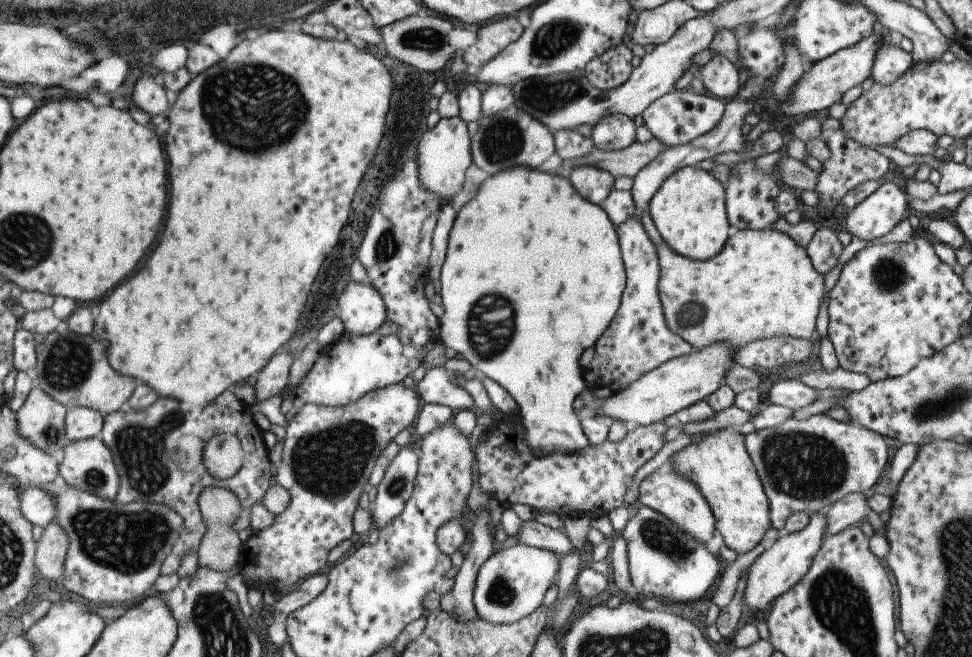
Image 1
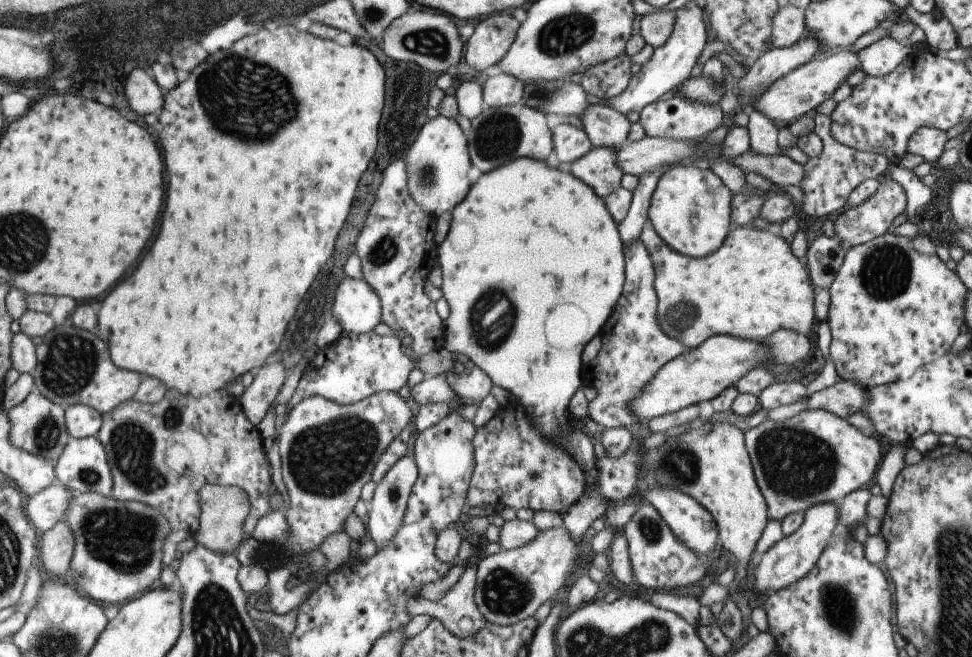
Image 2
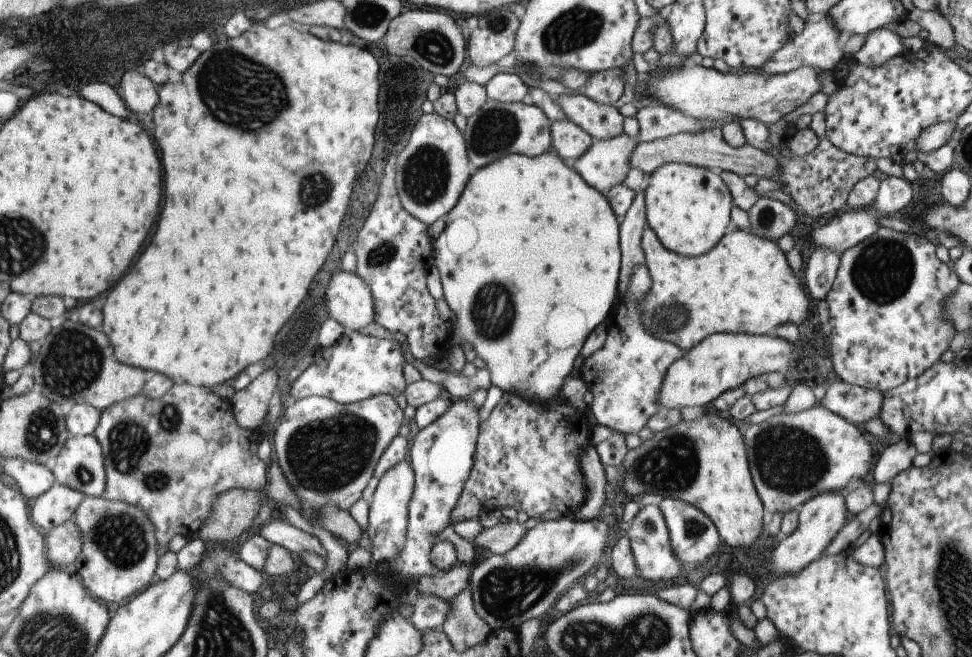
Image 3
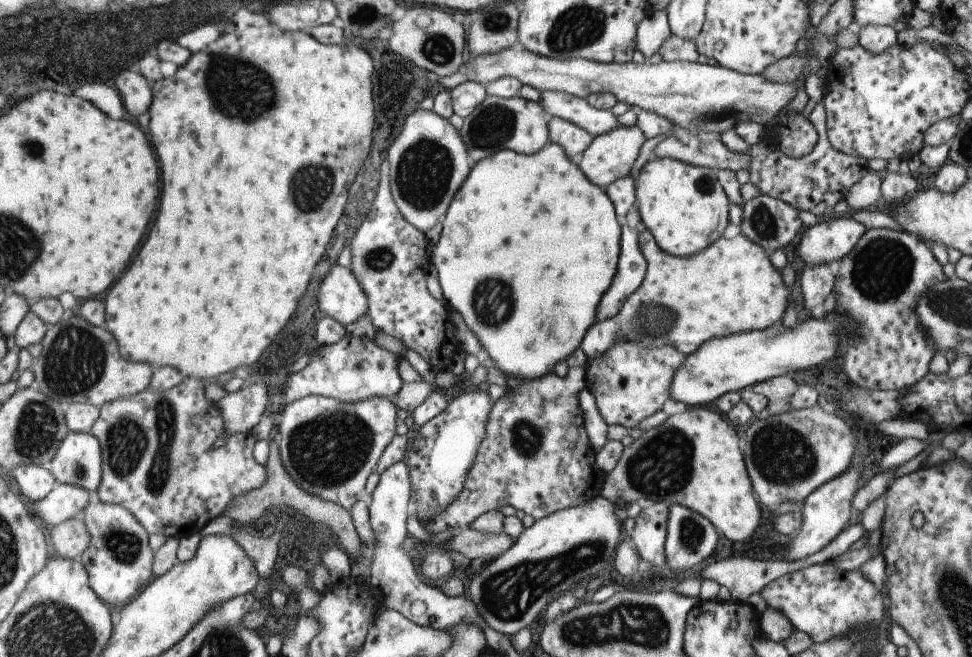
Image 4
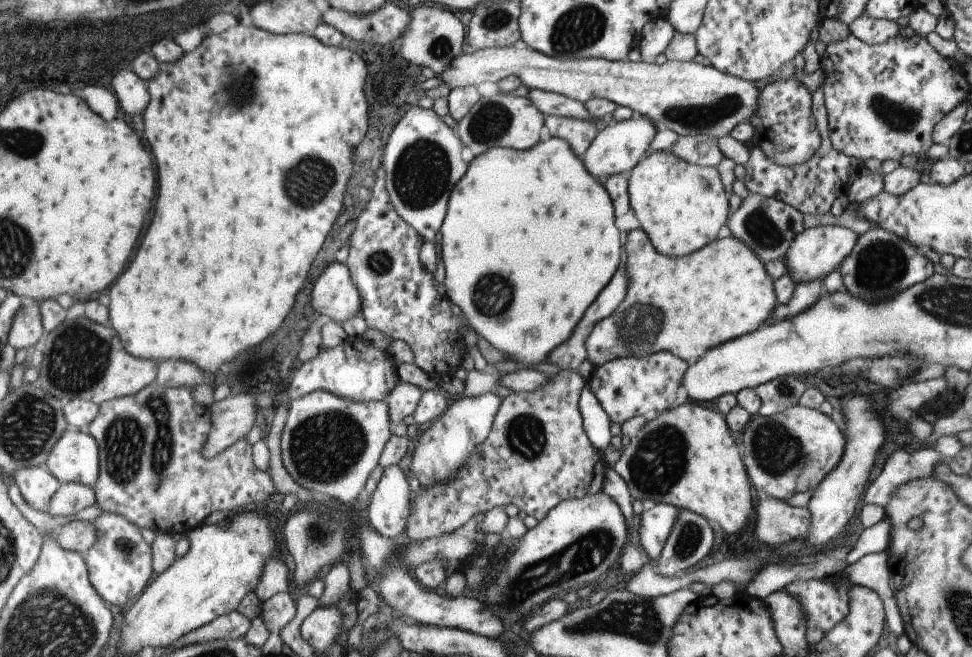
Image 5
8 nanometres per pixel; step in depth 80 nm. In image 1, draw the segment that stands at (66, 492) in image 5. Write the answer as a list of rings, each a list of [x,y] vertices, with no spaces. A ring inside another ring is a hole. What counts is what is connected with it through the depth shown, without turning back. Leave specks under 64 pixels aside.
[[[27,487],[18,496],[21,514],[35,526],[45,528],[56,520],[56,500],[45,489]]]

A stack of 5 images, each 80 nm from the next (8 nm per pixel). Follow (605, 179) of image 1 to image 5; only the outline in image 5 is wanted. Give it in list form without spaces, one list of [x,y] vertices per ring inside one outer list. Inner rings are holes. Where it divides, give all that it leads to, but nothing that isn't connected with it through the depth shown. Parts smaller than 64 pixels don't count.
[[[637,114],[622,121],[611,121],[598,129],[591,144],[583,153],[581,162],[587,172],[601,184],[608,176],[619,173],[627,174],[638,163],[638,160],[649,152],[649,142],[653,140],[658,129],[657,124]]]

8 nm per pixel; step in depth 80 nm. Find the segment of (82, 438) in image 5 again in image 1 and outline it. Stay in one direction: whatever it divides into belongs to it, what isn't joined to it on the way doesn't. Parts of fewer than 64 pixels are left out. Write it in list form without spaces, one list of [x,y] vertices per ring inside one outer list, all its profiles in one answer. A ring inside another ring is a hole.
[[[99,436],[68,441],[62,451],[63,458],[57,464],[56,472],[61,476],[65,486],[90,492],[110,501],[114,500],[118,487],[117,471],[111,453]]]

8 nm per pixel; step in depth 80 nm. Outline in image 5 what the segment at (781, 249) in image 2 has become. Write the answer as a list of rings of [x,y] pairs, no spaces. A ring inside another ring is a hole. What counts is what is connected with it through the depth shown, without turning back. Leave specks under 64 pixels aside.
[[[640,228],[626,232],[626,235],[623,235],[622,239],[624,276],[628,279],[626,282],[626,291],[621,302],[616,306],[616,309],[593,325],[591,332],[588,334],[588,337],[584,342],[586,348],[586,359],[590,362],[593,368],[617,357],[644,357],[648,354],[655,354],[661,351],[673,353],[673,356],[679,357],[681,360],[684,360],[688,366],[691,366],[705,354],[707,349],[718,347],[724,342],[733,340],[734,338],[739,338],[744,334],[757,330],[759,326],[763,325],[764,322],[770,318],[770,314],[774,311],[774,306],[777,302],[773,290],[773,281],[766,275],[765,270],[763,269],[763,263],[757,258],[757,256],[750,250],[750,248],[747,248],[746,244],[743,244],[736,238],[727,237],[713,239],[709,244],[698,248],[696,251],[675,258],[659,254],[653,248],[647,235]]]

